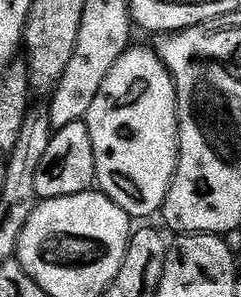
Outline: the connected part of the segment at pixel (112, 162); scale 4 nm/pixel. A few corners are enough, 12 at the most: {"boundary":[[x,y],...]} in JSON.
{"boundary":[[126,47],[84,117],[97,187],[131,218],[178,164],[174,79]]}

